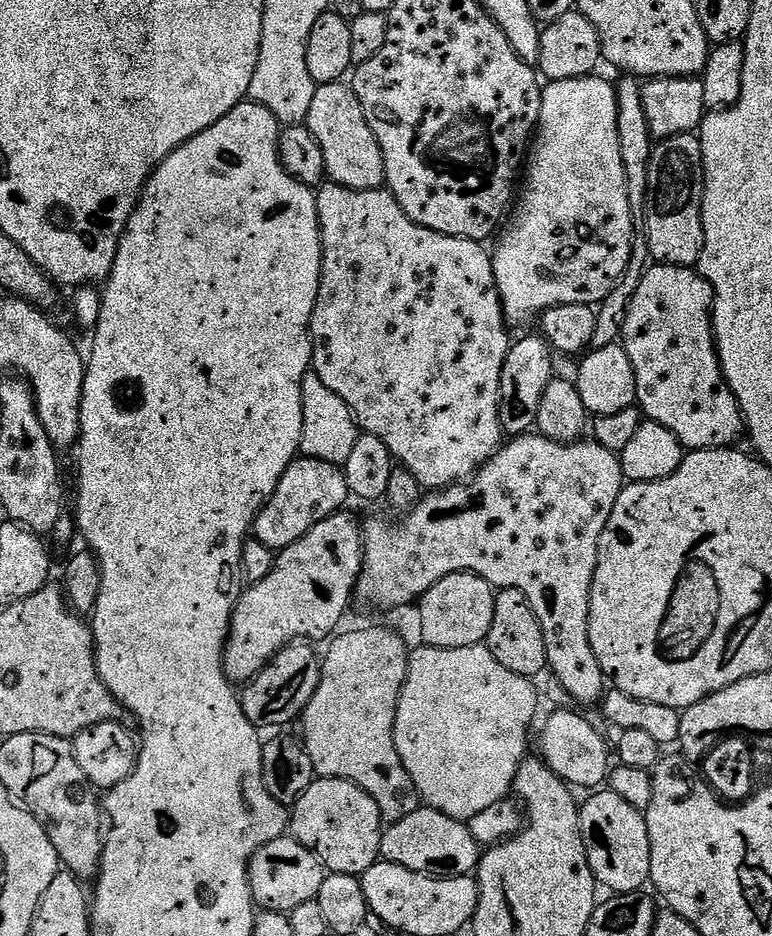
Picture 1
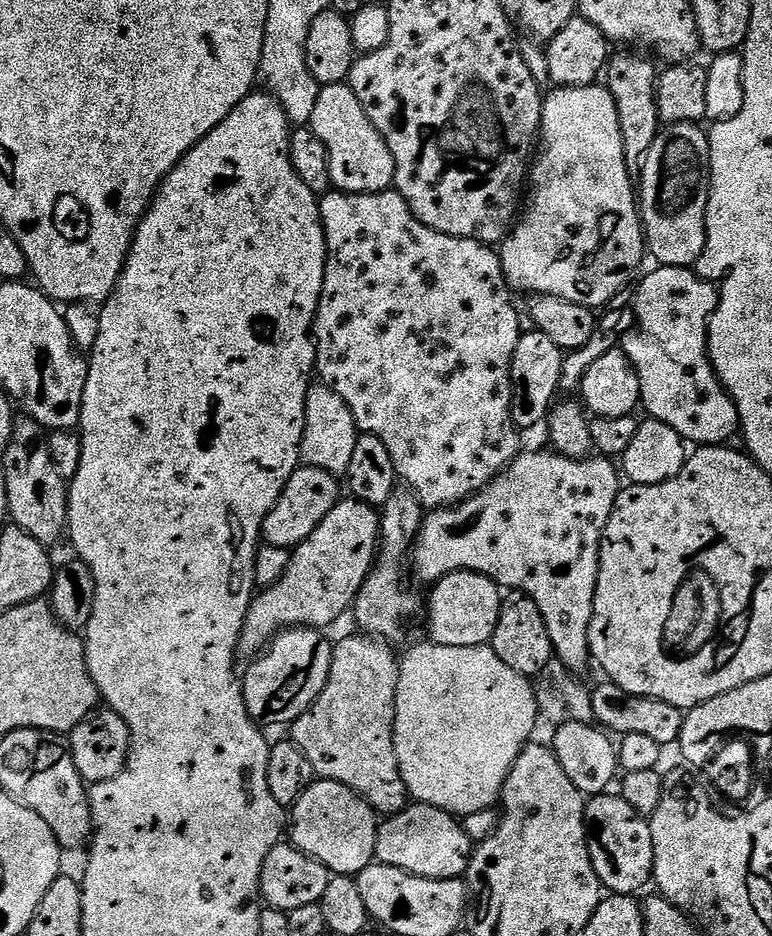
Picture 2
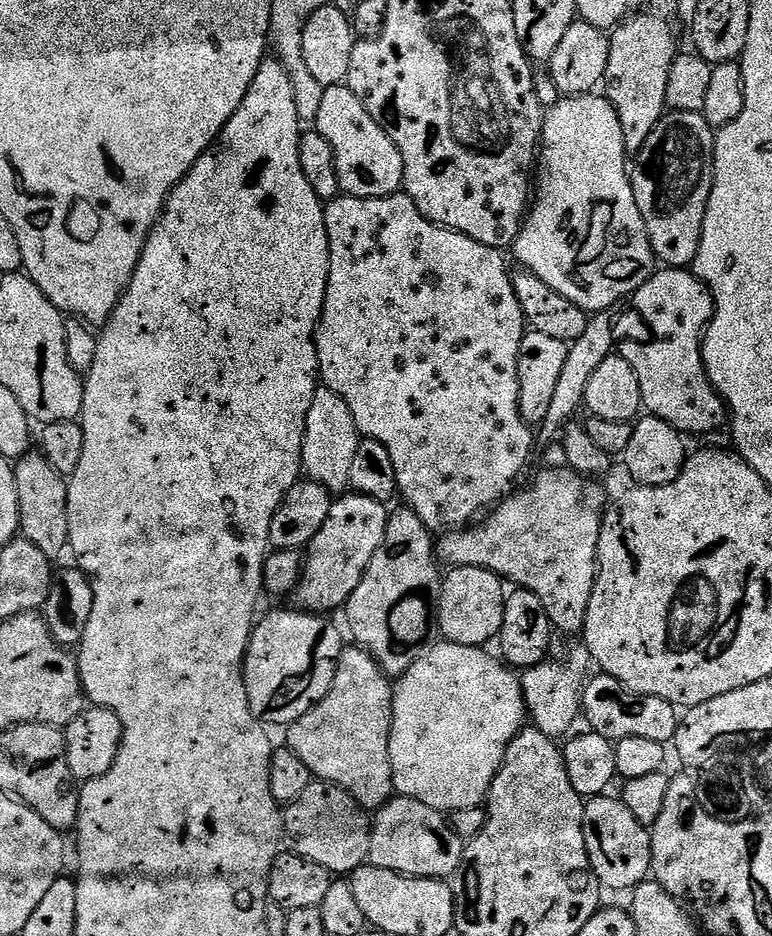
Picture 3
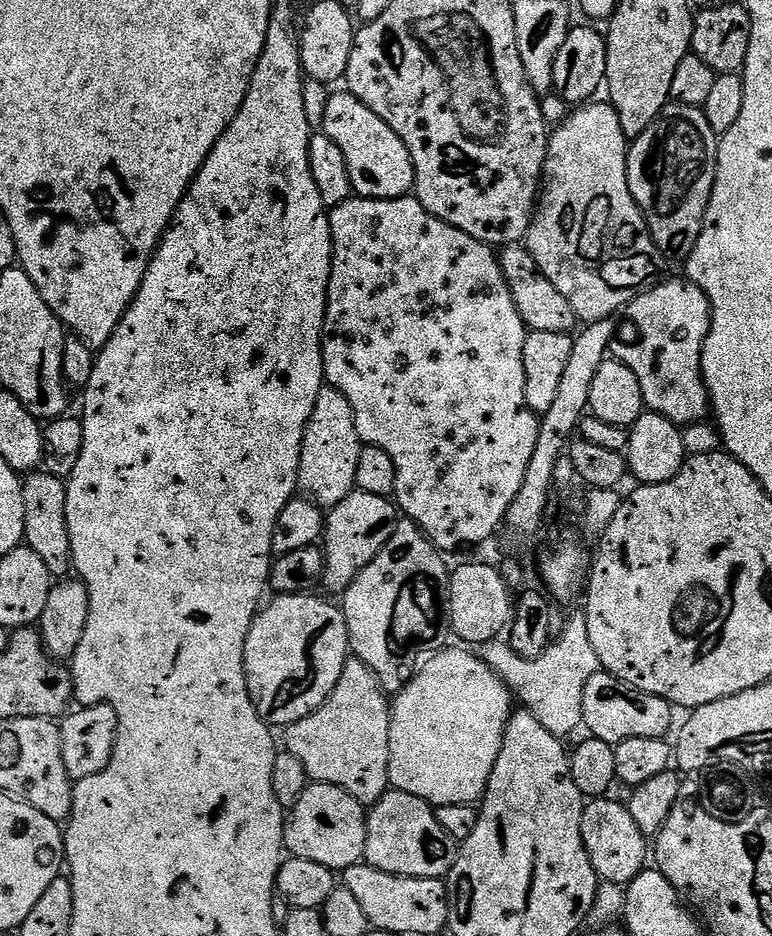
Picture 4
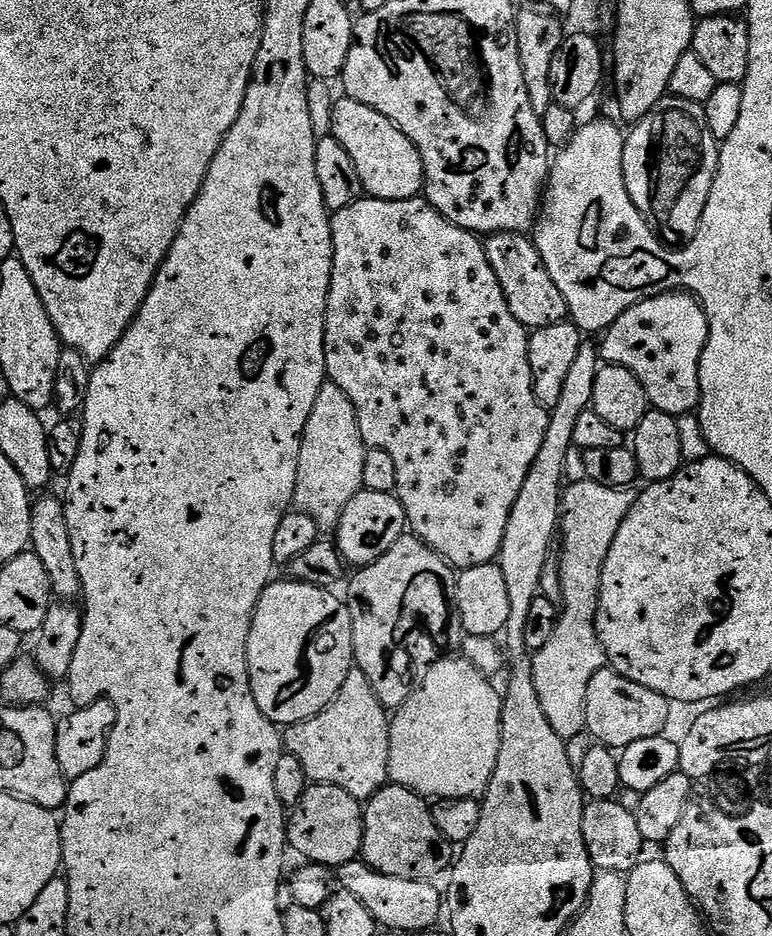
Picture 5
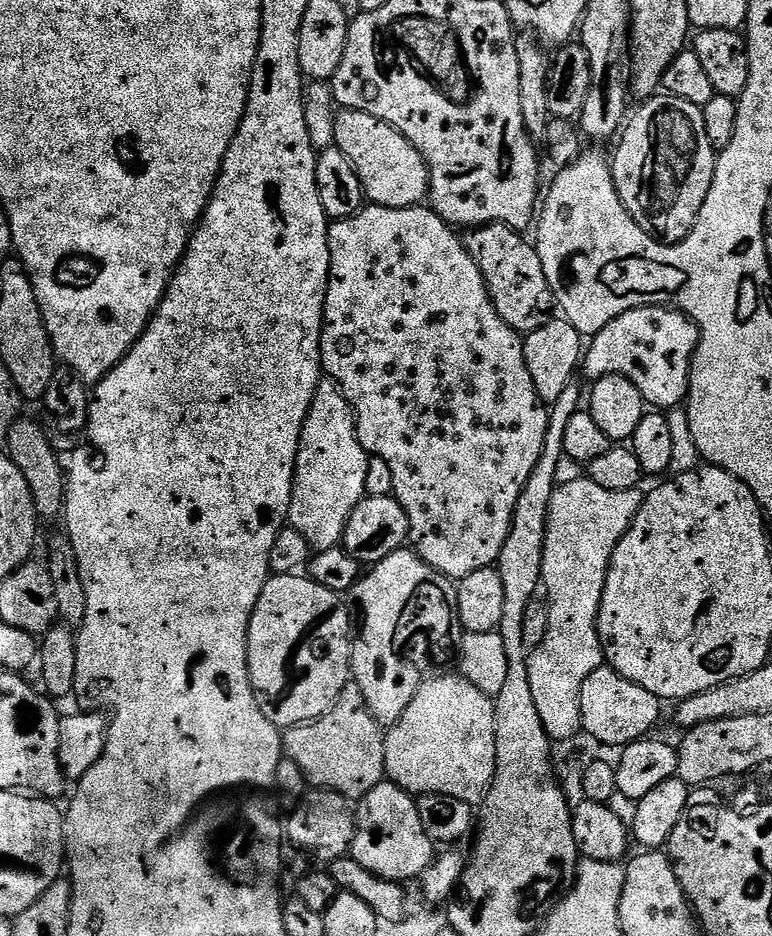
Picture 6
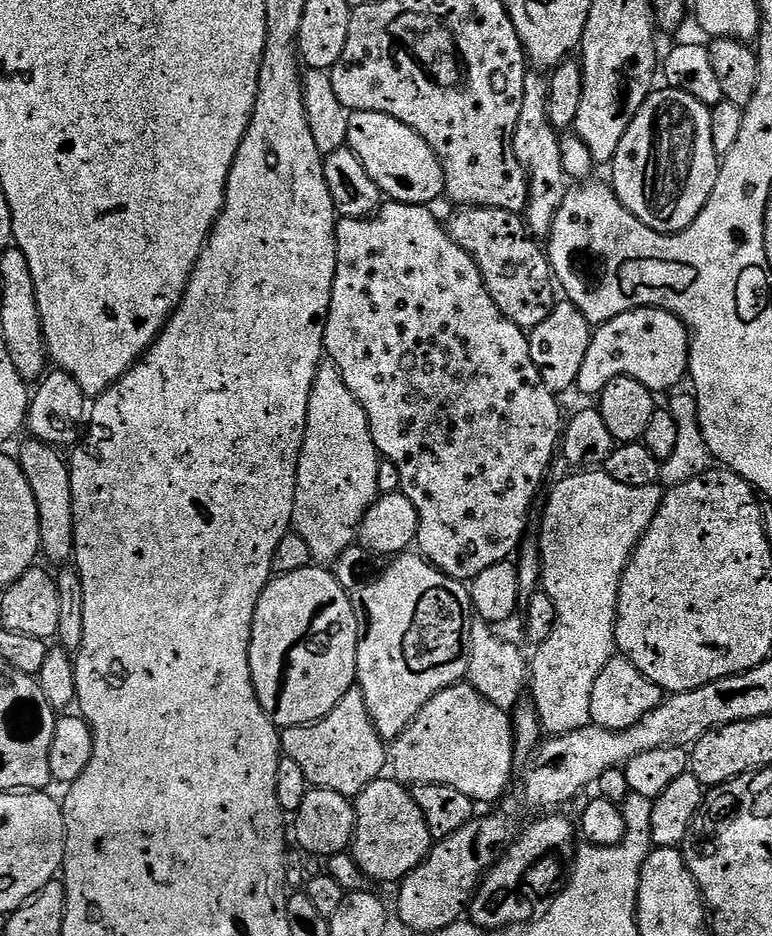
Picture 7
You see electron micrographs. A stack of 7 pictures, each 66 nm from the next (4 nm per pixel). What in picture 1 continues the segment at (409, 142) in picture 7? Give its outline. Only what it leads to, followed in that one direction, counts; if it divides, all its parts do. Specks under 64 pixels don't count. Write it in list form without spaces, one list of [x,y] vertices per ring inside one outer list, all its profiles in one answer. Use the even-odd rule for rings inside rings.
[[[337,82],[317,87],[306,127],[310,134],[314,134],[314,138],[318,138],[318,146],[322,146],[322,158],[326,158],[328,171],[327,179],[331,183],[354,190],[385,187],[384,159],[378,146],[378,138],[374,138],[374,130],[370,130],[366,114],[347,83]]]

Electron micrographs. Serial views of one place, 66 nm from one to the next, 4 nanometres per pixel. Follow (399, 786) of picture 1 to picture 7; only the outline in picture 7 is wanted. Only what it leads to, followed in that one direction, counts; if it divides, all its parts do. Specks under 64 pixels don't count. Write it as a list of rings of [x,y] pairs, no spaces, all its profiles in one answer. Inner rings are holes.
[[[359,686],[352,689],[326,714],[313,724],[303,728],[285,728],[280,732],[280,747],[287,759],[293,760],[306,774],[313,788],[334,790],[349,798],[359,796],[370,782],[385,775],[390,756],[386,751],[386,741],[380,737],[376,724],[366,710],[366,698]]]

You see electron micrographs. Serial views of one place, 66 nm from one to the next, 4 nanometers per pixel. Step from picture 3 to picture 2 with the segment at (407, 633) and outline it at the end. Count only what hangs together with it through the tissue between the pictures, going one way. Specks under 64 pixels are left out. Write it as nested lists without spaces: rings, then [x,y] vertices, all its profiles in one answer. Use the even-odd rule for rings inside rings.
[[[398,486],[391,494],[390,498],[386,498],[386,502],[379,509],[380,513],[380,538],[378,541],[378,555],[376,557],[375,565],[371,572],[368,573],[368,577],[366,578],[366,582],[362,586],[362,590],[360,593],[356,595],[356,602],[354,605],[354,613],[356,612],[356,624],[361,633],[367,634],[373,638],[379,638],[385,642],[393,642],[392,640],[396,640],[400,635],[404,632],[404,627],[407,626],[408,623],[411,622],[412,619],[415,618],[416,615],[421,615],[422,612],[422,596],[420,600],[420,596],[416,592],[407,592],[404,589],[404,568],[406,572],[406,565],[409,563],[410,557],[412,555],[412,546],[415,544],[417,537],[420,535],[420,527],[424,524],[424,517],[426,515],[426,509],[423,504],[421,504],[420,499],[416,497],[416,493],[412,491],[411,488],[407,486]]]

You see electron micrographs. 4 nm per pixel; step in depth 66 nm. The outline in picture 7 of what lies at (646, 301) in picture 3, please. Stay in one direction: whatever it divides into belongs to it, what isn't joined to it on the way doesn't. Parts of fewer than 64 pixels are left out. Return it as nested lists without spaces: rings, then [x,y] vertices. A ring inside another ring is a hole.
[[[633,306],[629,312],[626,314],[618,314],[610,322],[599,325],[593,331],[592,341],[590,342],[590,350],[586,350],[586,362],[582,362],[582,370],[578,370],[578,378],[576,379],[576,388],[578,392],[581,392],[584,396],[592,396],[592,398],[599,397],[601,390],[605,388],[608,383],[611,382],[614,378],[619,376],[629,376],[634,378],[638,382],[642,382],[642,386],[646,386],[654,394],[661,394],[660,392],[671,393],[673,390],[679,389],[680,383],[685,383],[686,377],[688,376],[688,353],[690,351],[690,333],[687,328],[685,328],[684,323],[679,320],[674,314],[670,314],[666,310],[661,308],[653,308],[651,306]]]

